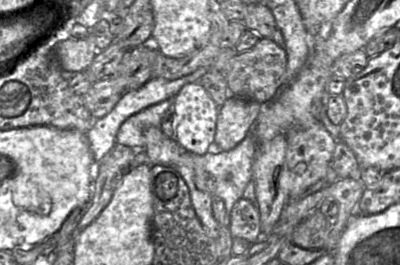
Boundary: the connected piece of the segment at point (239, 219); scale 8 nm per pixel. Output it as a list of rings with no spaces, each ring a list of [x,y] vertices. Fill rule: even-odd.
[[[242,197],[233,206],[229,229],[233,238],[243,238],[254,244],[261,237],[258,207]]]

